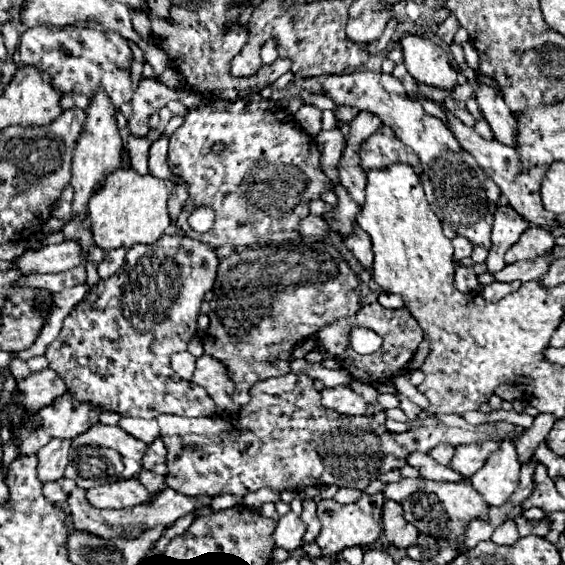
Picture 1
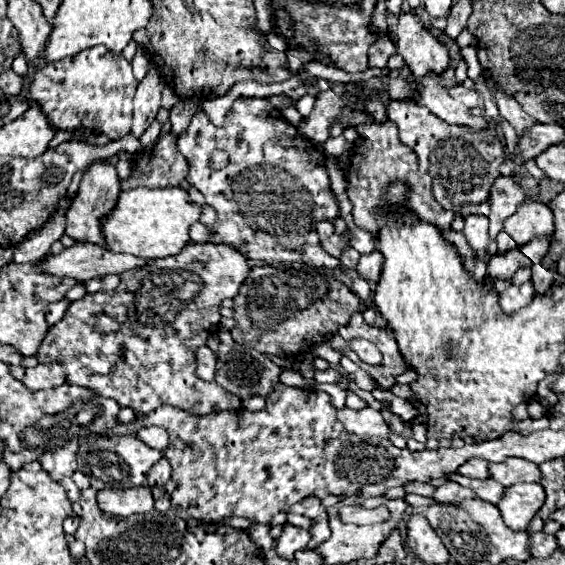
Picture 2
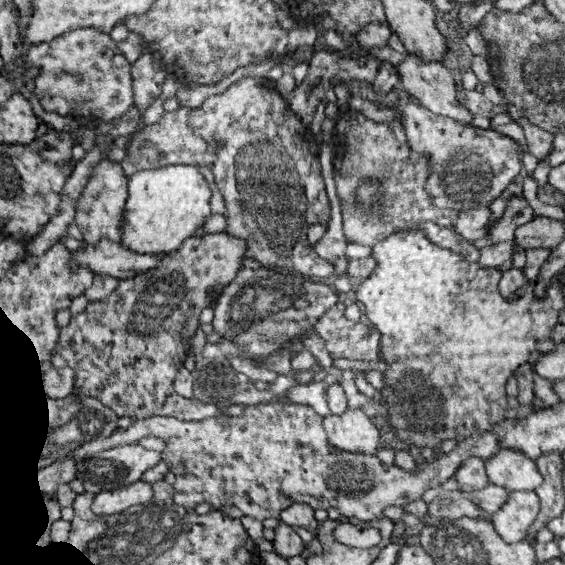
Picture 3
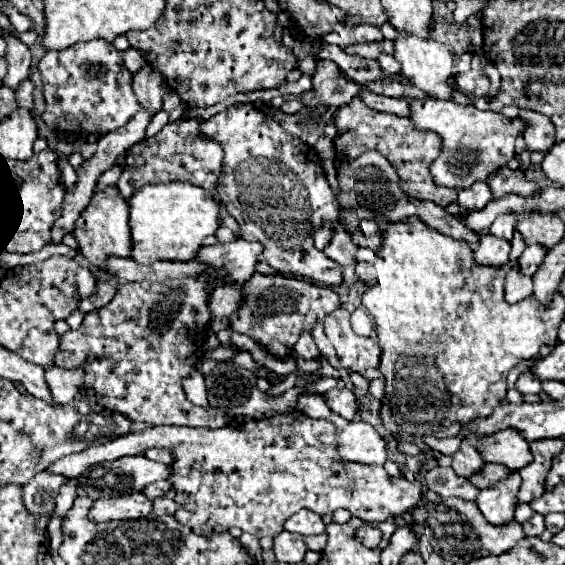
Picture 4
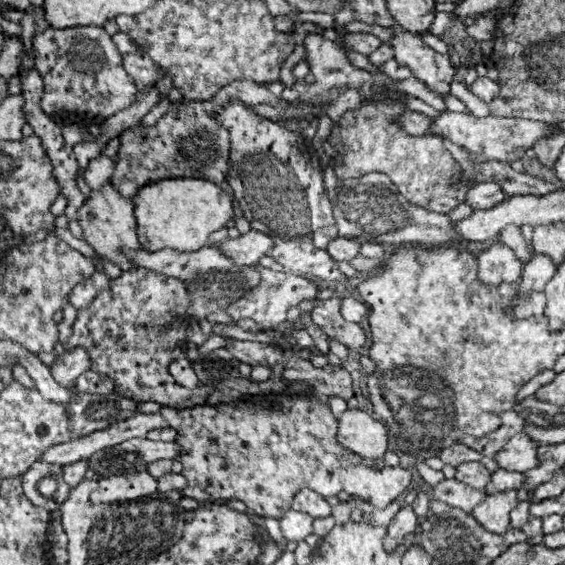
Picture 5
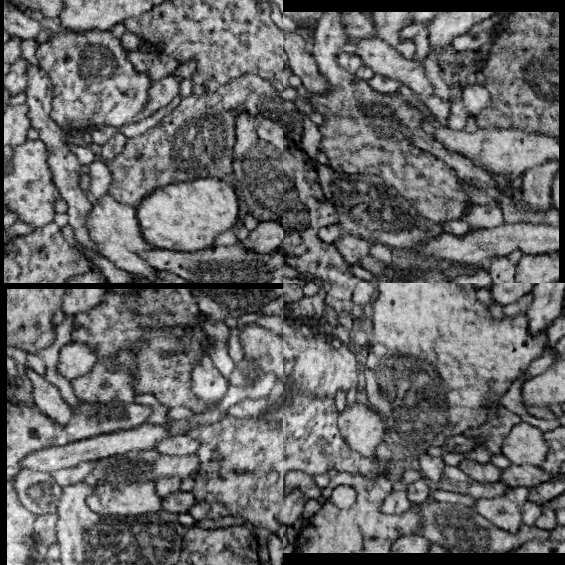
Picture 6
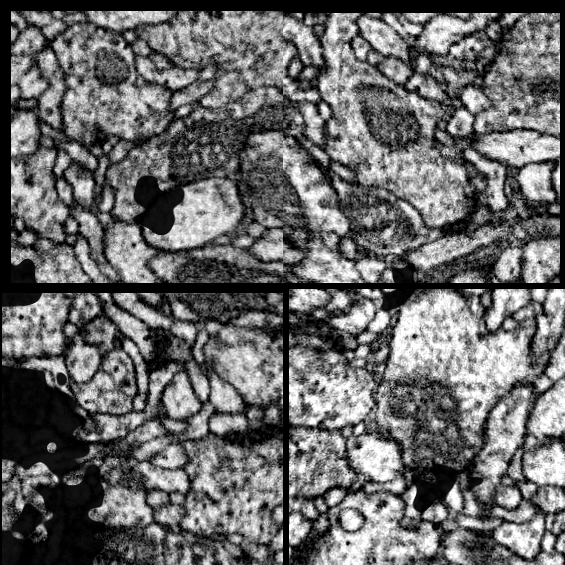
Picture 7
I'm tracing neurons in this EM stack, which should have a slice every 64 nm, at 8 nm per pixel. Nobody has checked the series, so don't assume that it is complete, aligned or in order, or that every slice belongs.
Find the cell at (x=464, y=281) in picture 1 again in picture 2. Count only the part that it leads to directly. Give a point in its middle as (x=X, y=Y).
(x=474, y=266)

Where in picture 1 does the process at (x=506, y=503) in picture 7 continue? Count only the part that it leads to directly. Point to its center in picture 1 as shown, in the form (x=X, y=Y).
(x=443, y=453)

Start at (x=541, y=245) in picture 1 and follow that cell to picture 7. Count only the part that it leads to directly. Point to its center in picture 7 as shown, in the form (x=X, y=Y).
(x=542, y=259)

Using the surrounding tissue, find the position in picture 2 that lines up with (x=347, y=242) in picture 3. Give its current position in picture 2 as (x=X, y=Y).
(x=359, y=238)

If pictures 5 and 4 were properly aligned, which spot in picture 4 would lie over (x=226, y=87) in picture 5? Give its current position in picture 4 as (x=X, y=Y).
(x=232, y=96)

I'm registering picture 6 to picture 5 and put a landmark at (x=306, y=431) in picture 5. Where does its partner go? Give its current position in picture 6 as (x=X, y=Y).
(x=309, y=417)

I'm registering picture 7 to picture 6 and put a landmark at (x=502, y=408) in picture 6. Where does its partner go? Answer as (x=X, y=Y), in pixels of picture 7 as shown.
(x=518, y=423)

